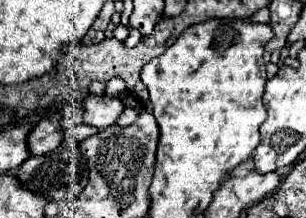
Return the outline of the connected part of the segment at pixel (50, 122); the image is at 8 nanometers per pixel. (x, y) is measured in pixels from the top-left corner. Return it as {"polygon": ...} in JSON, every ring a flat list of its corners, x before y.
{"polygon":[[53,116,43,118,29,134,27,134,27,148,31,156,43,156,59,146,63,140,63,130,59,126,59,120]]}

